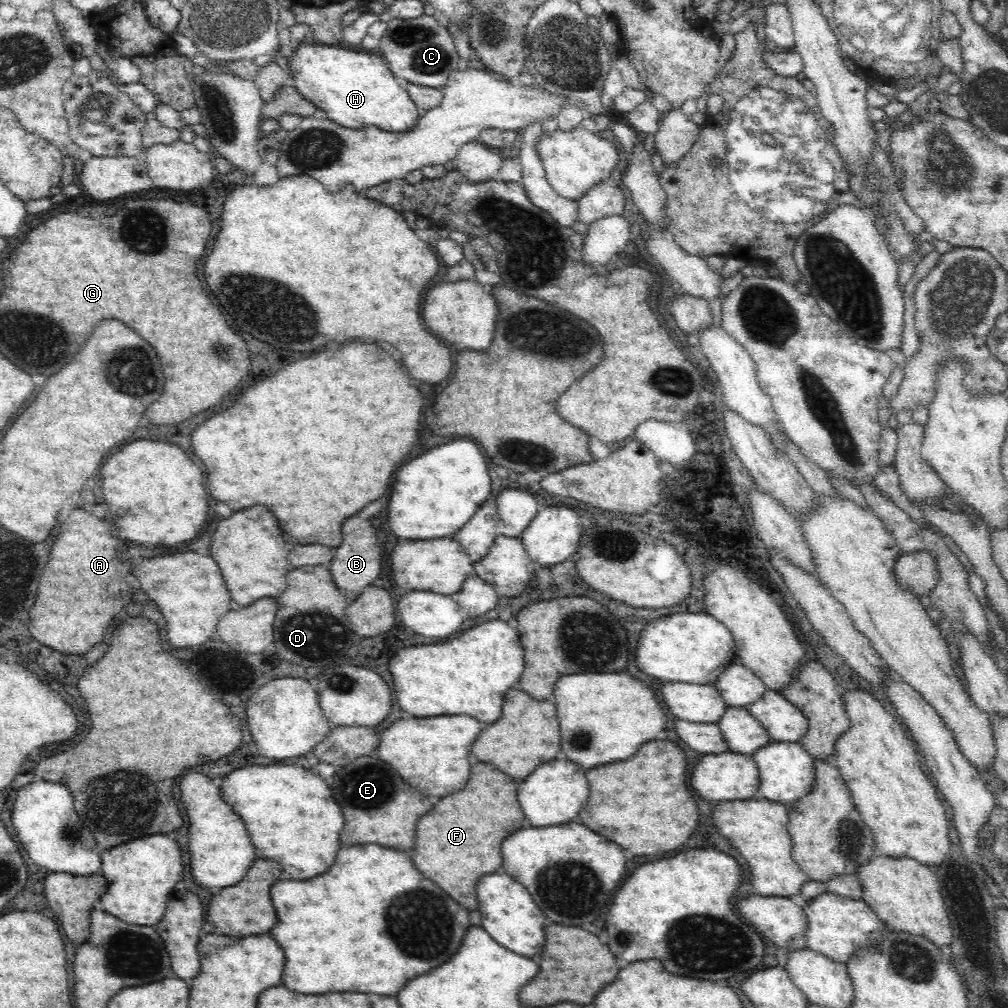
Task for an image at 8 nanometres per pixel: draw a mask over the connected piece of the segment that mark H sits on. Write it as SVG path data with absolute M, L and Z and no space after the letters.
M307 36L300 41L292 56L287 58L287 64L289 66L287 74L293 80L294 89L312 105L323 110L328 119L344 128L358 129L362 126L377 126L386 132L405 133L406 130L416 126L416 121L420 116L417 106L410 99L406 89L394 81L395 76L377 52L353 51L339 44L330 46L315 42Z

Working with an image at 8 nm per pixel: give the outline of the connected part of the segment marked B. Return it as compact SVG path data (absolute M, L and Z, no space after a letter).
M356 516L348 518L342 526L342 536L344 536L344 542L338 546L338 552L332 558L330 574L338 590L346 596L348 602L352 602L354 598L358 598L362 588L366 588L378 580L378 576L382 572L382 560L378 554L380 548L378 548L376 532L368 520L362 520Z

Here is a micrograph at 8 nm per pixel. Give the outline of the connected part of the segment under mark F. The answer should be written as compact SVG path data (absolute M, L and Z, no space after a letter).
M476 764L470 768L470 778L464 790L442 798L426 816L422 816L416 824L416 844L412 850L414 866L432 882L436 882L446 894L450 894L462 908L476 910L476 884L478 878L484 874L496 872L496 868L502 864L500 856L500 844L502 840L518 830L518 828L528 828L526 818L518 806L516 800L516 784L510 776L502 774L496 770L492 764Z

